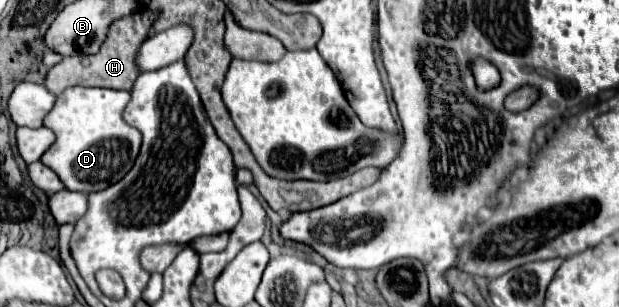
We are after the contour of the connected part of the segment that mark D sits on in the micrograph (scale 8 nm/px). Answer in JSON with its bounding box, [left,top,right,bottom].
[41,88,141,192]

